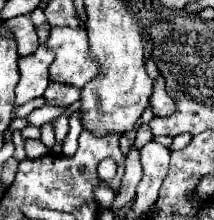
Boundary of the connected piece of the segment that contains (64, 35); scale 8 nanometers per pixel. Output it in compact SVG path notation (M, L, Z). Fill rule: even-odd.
M52 28L50 36L46 40L46 48L54 52L54 62L48 68L50 82L60 84L72 84L76 88L82 88L92 76L96 76L96 62L88 60L88 38L82 28Z

